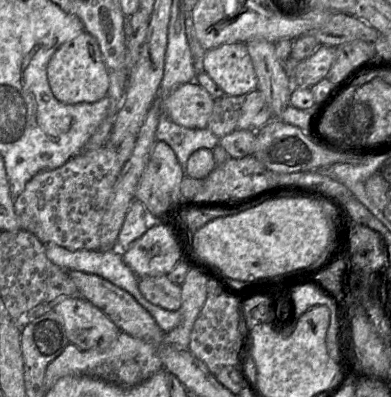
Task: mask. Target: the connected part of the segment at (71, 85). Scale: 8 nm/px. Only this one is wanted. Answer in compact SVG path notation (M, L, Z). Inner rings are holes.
M85 30L54 52L47 66L47 78L54 97L64 104L93 103L108 96L108 68L97 40Z

